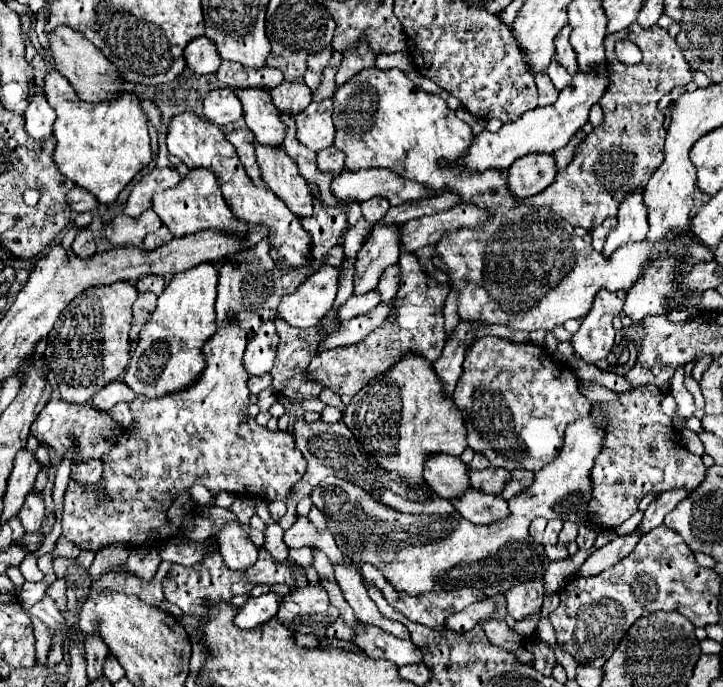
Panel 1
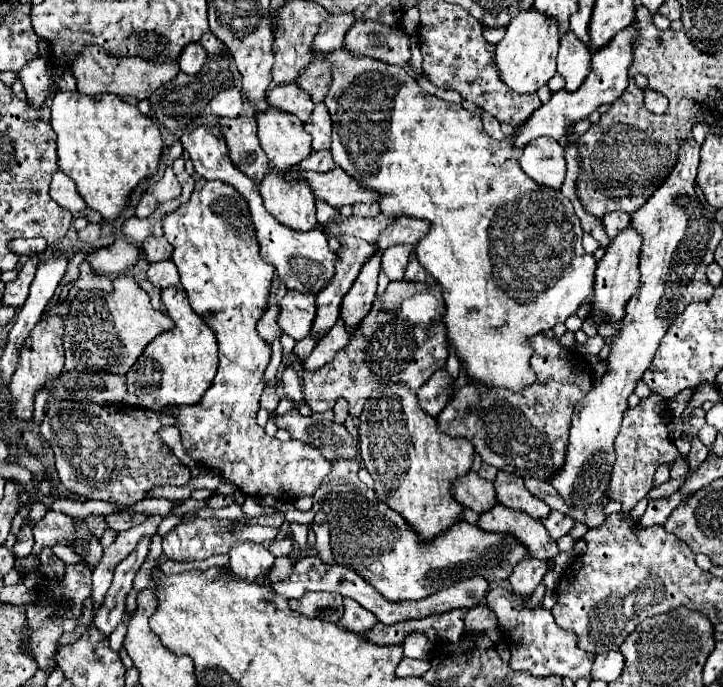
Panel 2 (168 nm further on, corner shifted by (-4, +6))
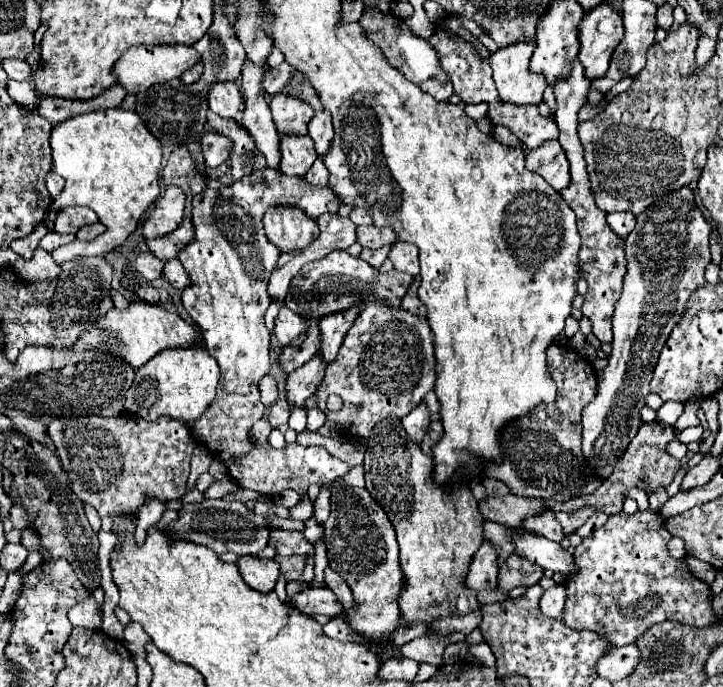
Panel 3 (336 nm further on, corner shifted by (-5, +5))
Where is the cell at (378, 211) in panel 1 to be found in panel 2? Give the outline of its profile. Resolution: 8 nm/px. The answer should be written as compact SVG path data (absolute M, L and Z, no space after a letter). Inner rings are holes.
M378 202L372 204L354 204L354 216L376 216L380 212Z

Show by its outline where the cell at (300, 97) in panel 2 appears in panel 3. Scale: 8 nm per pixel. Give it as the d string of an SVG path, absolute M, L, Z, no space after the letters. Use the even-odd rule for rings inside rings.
M279 93L271 99L271 113L279 135L307 135L307 123L315 115L309 105L297 101L295 97L287 97Z

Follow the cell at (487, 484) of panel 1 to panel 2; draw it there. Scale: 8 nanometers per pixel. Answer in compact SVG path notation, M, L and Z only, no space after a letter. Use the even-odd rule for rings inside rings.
M498 472L494 478L494 490L496 490L496 500L502 502L508 508L522 510L530 514L532 518L544 518L548 516L550 508L542 502L536 500L524 486L524 480L520 476L514 476L510 472Z

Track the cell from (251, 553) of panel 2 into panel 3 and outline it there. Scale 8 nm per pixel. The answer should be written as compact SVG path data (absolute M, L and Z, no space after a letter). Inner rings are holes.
M253 555L249 557L239 557L237 561L241 577L245 579L245 583L249 583L253 589L257 591L273 591L281 571L279 565L273 559L257 559Z

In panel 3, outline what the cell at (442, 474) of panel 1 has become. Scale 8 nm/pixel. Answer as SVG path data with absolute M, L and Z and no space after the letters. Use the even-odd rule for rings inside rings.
M507 495L507 497L489 497L487 501L479 503L479 511L489 521L501 523L505 527L521 527L527 517L541 515L549 511L549 507L541 499Z

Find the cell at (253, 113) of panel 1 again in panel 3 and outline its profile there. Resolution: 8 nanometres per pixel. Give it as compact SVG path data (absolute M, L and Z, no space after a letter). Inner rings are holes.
M309 135L281 137L281 173L303 177L317 157L319 155Z

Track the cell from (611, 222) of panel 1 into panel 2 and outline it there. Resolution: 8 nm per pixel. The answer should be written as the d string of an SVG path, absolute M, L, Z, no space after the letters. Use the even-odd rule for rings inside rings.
M610 212L608 216L602 218L602 224L604 224L604 230L606 230L608 238L612 240L620 230L624 230L624 228L630 224L630 214L624 214L624 212Z

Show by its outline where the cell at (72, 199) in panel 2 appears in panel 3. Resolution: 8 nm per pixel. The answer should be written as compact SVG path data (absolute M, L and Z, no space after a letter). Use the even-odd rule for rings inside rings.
M49 171L45 179L47 179L47 191L51 193L51 197L55 197L57 193L61 193L61 189L63 189L65 181L61 181L61 177L57 177L57 173Z

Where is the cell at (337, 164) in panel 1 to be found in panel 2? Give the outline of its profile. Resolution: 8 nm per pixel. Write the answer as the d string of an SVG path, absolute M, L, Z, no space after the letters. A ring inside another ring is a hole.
M320 150L320 152L312 152L306 160L302 160L300 168L312 170L312 172L330 172L332 168L336 168L336 164L332 160L330 150Z

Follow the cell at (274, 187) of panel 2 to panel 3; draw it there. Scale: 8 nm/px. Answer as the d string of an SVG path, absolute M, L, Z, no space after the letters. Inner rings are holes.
M269 209L263 217L263 229L269 241L283 253L293 249L305 249L317 237L317 223L301 209Z

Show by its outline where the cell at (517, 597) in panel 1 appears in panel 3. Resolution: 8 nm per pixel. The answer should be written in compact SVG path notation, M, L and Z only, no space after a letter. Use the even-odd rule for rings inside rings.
M511 553L499 569L499 587L509 593L515 587L531 587L539 583L543 577L543 569L531 561L527 561L519 553Z

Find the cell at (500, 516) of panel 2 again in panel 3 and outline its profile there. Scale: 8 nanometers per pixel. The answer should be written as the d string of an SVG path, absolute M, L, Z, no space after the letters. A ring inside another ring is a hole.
M517 529L513 533L513 541L515 541L515 551L523 553L525 557L529 557L529 561L541 565L543 569L551 569L553 573L561 573L565 577L577 573L573 555L565 551L559 543L547 541L543 537L533 537L529 531L523 529Z

